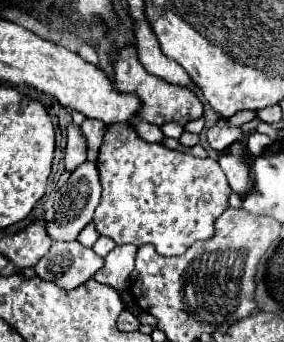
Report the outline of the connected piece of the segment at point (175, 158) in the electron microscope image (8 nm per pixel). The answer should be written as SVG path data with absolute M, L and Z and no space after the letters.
M127 122L111 124L105 128L97 168L103 194L93 222L99 234L113 238L117 244L153 244L161 256L181 256L193 242L213 236L213 220L217 220L217 216L229 208L229 184L217 160L195 158L177 150L169 150L163 144L145 142Z

